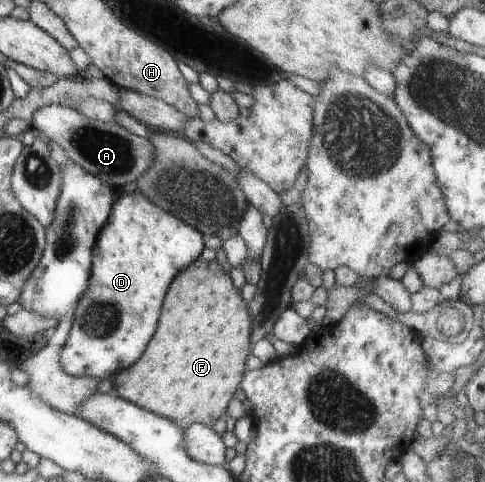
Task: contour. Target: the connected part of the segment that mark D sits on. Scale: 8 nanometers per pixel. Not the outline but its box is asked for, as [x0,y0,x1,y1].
[60,191,205,380]

